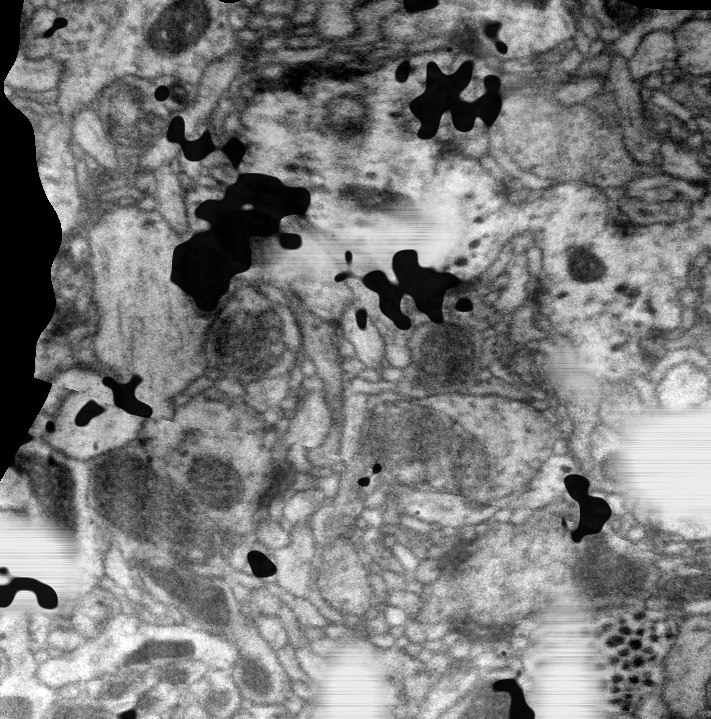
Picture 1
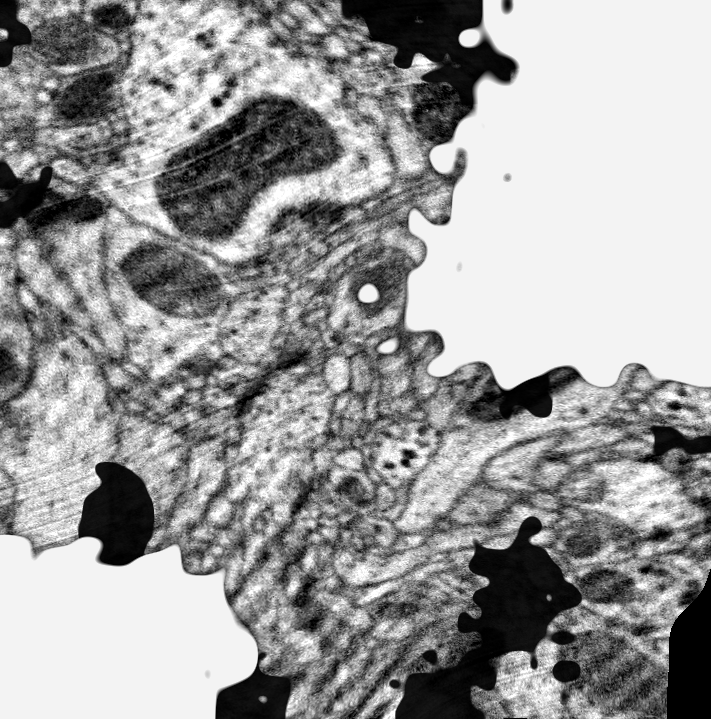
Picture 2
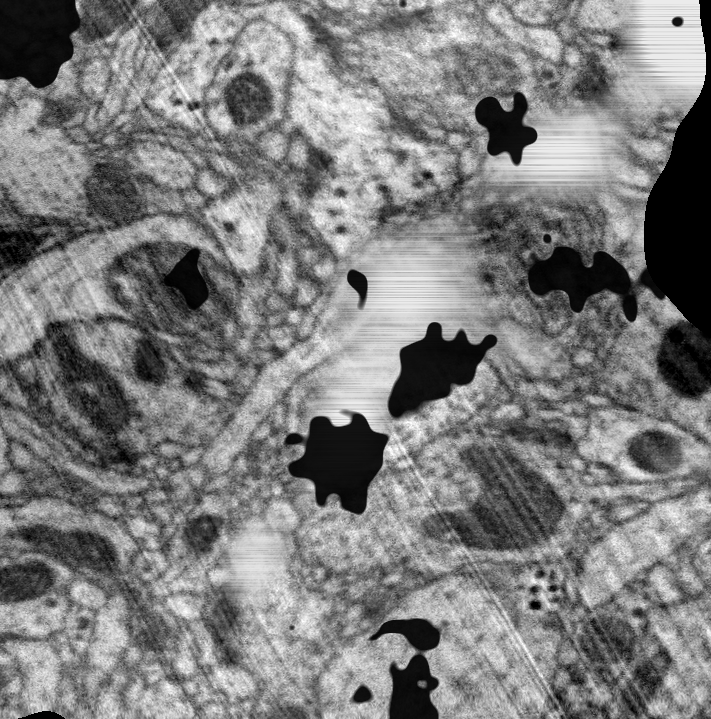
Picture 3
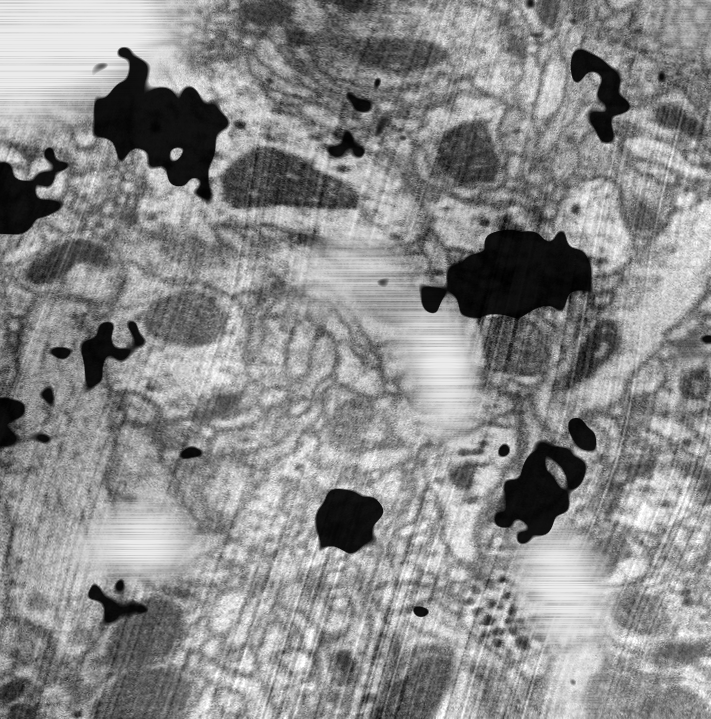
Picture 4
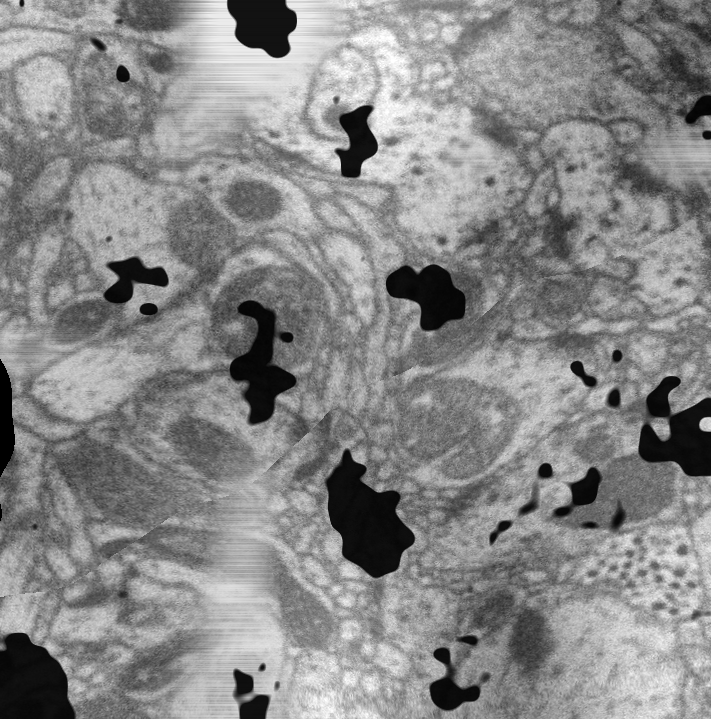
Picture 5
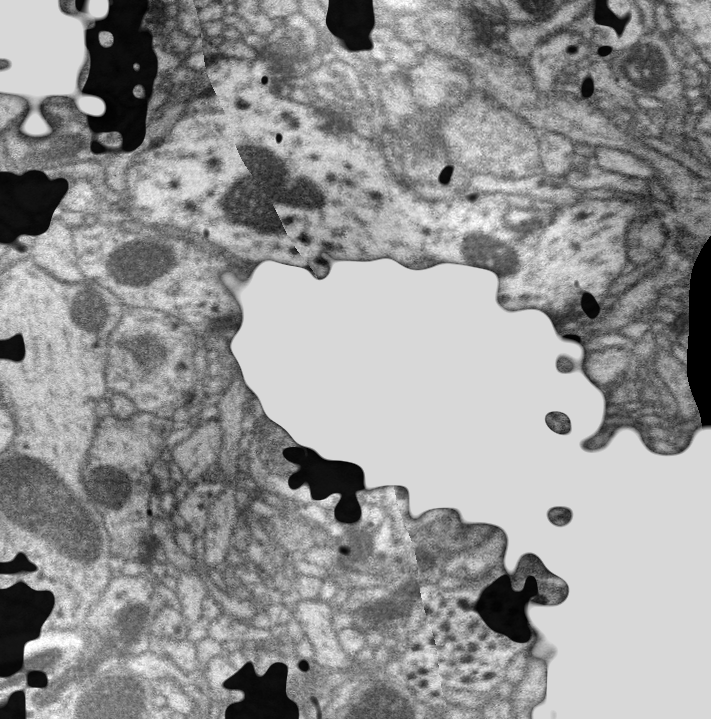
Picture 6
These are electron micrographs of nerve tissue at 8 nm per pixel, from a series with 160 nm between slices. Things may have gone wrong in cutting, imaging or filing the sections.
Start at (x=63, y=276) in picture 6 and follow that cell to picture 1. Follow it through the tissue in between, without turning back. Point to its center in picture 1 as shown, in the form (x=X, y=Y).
(x=170, y=206)

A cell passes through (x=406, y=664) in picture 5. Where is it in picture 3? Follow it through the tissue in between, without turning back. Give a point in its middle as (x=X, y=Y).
(x=237, y=681)

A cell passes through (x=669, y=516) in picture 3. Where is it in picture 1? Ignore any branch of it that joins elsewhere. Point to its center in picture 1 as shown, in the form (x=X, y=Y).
(x=694, y=661)

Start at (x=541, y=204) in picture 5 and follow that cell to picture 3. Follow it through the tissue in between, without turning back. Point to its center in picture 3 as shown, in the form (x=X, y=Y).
(x=471, y=158)

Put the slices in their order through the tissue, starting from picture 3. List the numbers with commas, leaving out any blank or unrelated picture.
3, 5, 1, 6, 4, 2

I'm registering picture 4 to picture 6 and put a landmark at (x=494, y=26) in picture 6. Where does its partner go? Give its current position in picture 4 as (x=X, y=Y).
(x=516, y=34)

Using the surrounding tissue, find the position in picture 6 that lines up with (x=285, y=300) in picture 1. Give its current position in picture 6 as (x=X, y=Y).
(x=176, y=314)

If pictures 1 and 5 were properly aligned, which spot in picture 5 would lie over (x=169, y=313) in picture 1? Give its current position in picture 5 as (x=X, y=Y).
(x=167, y=301)

